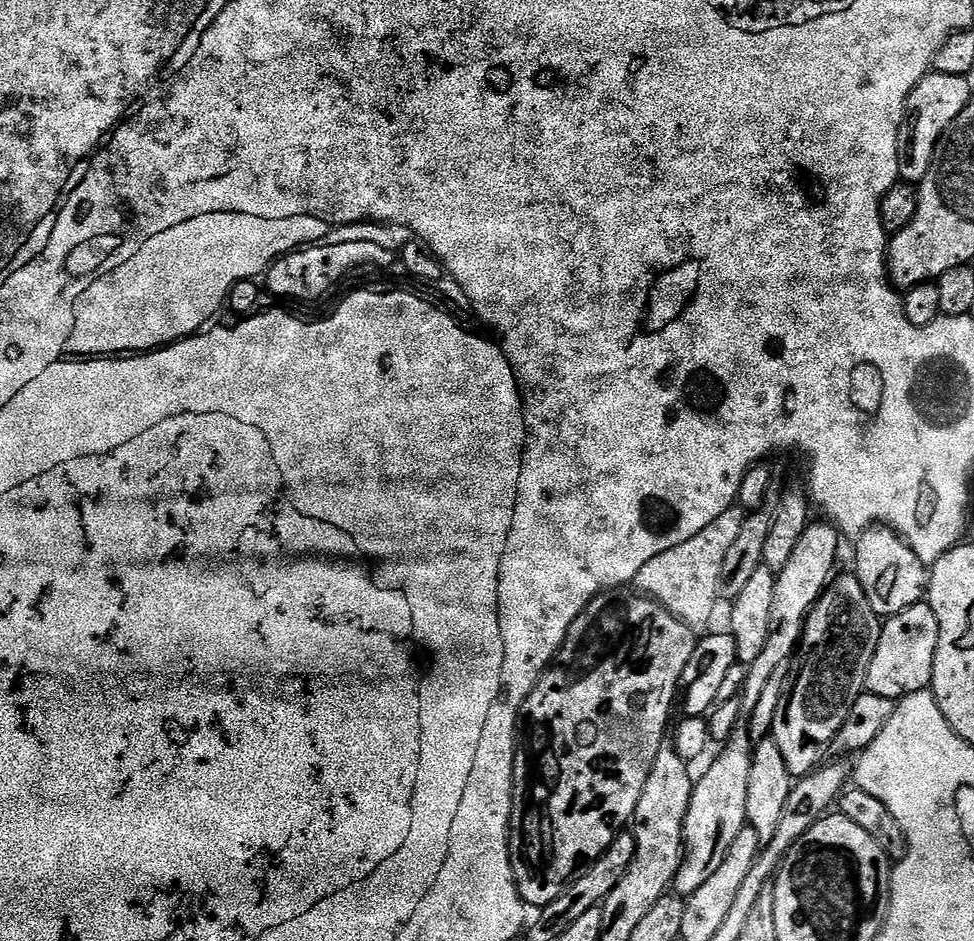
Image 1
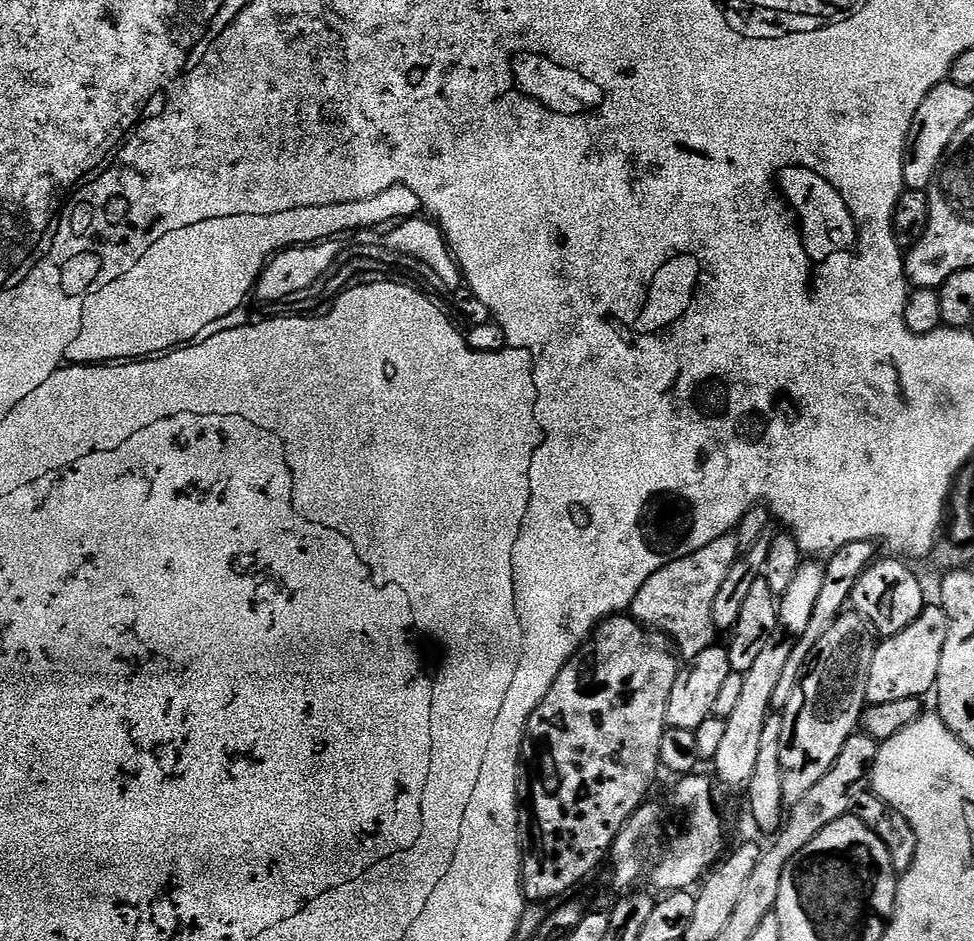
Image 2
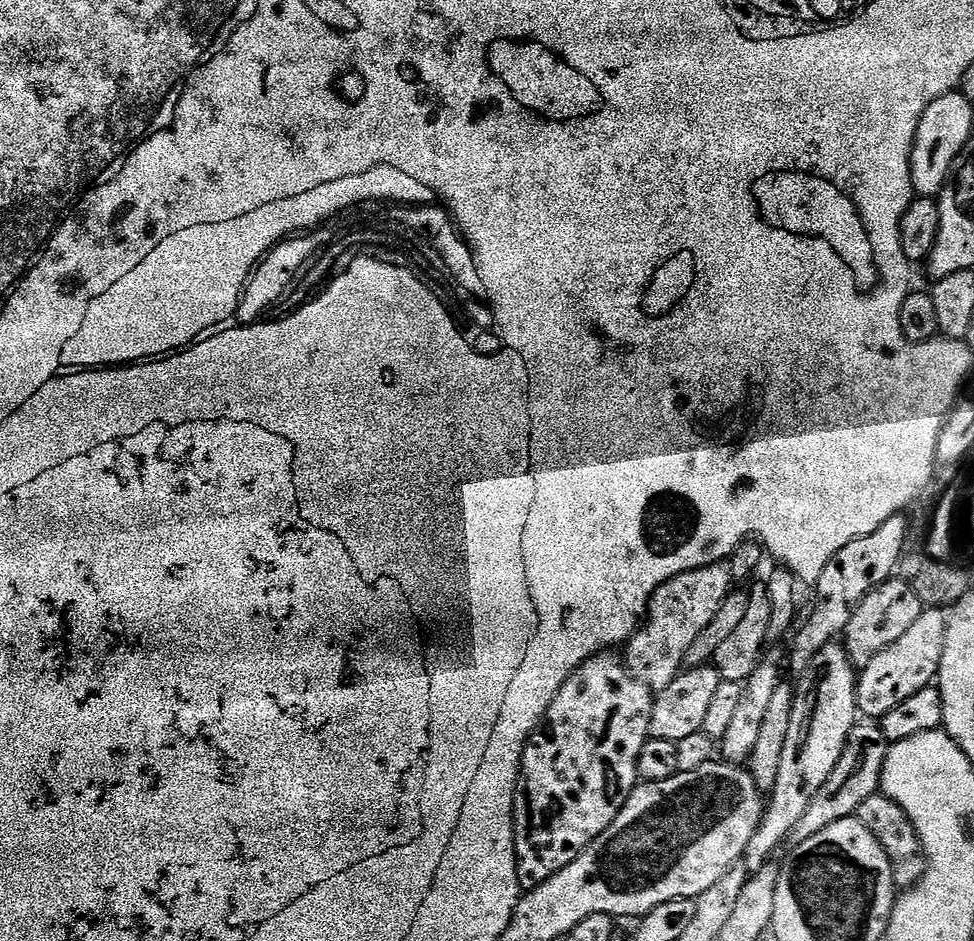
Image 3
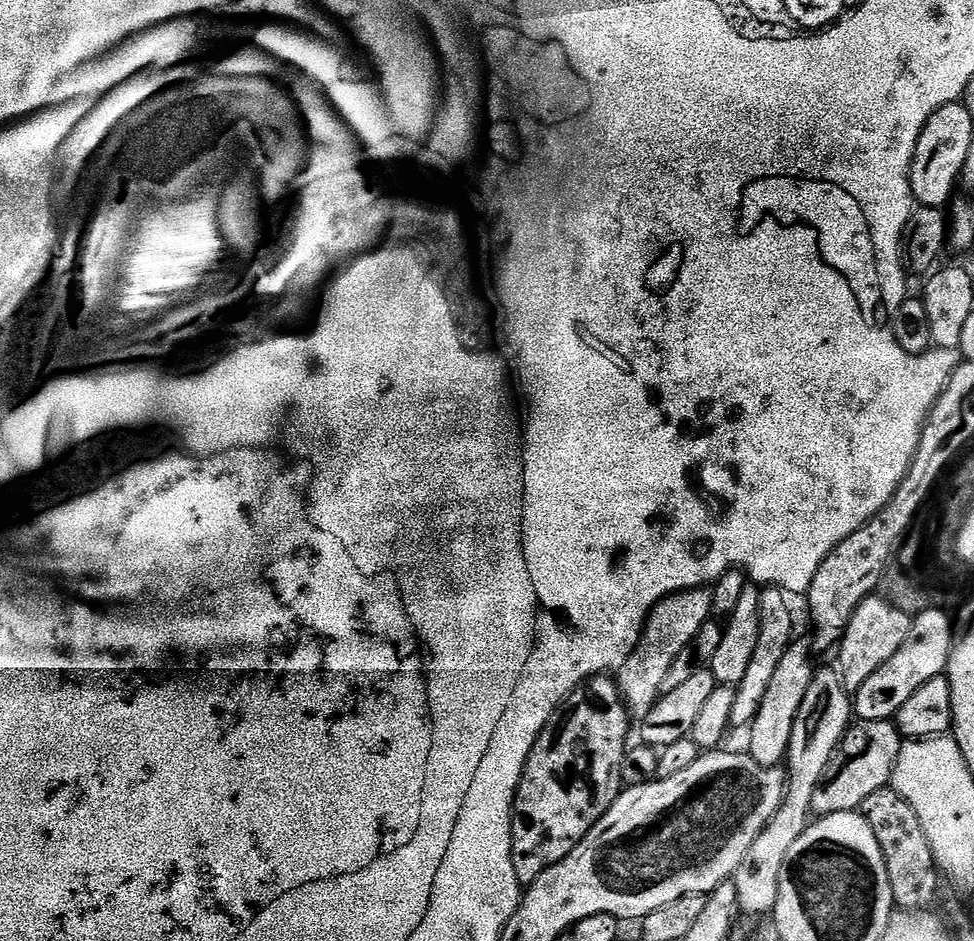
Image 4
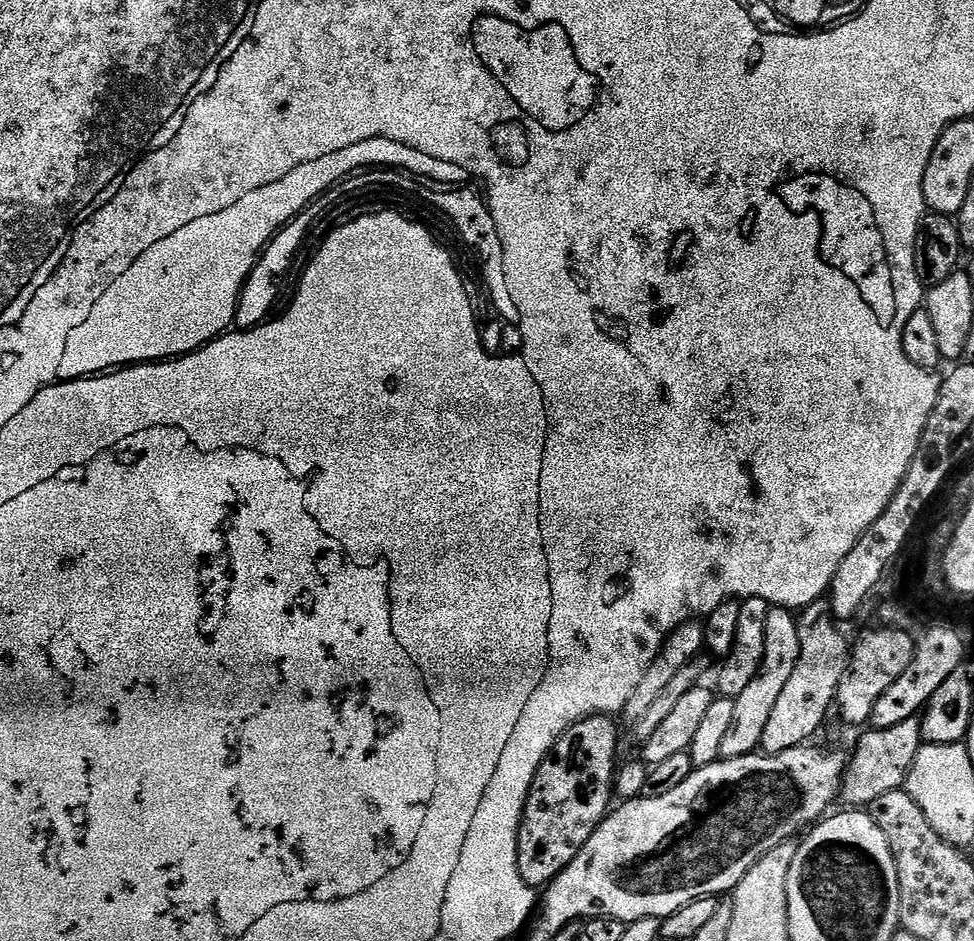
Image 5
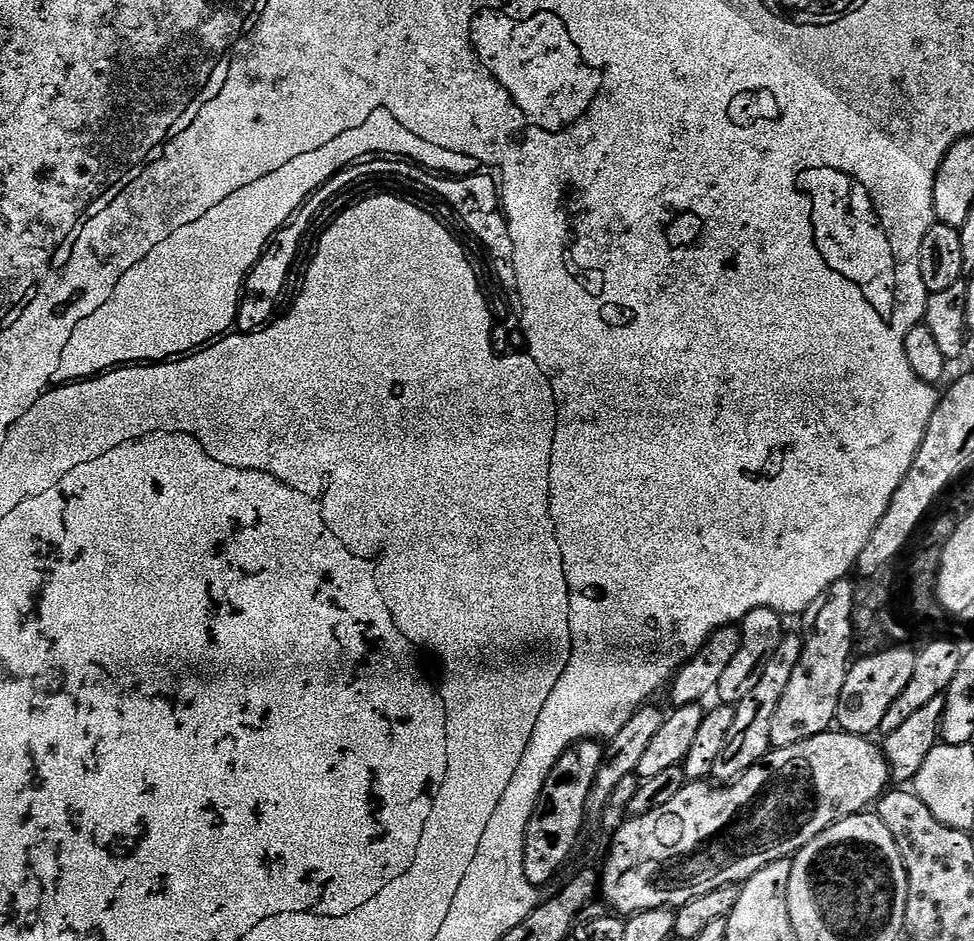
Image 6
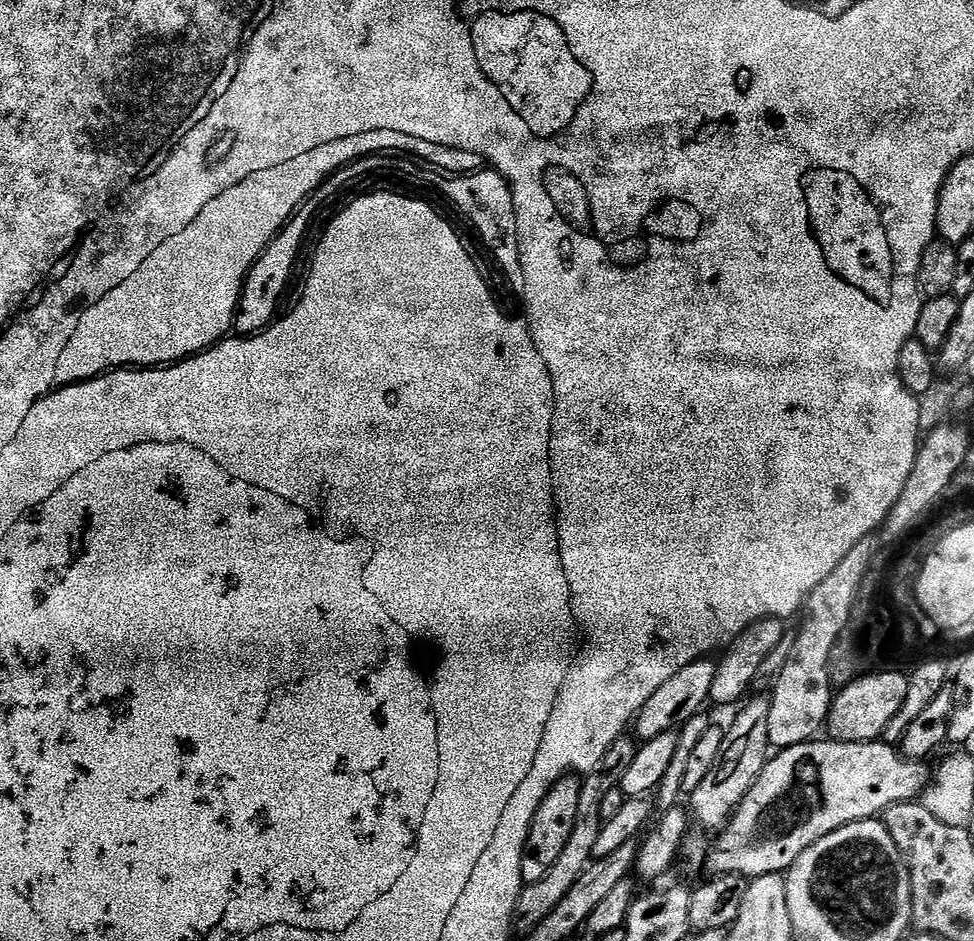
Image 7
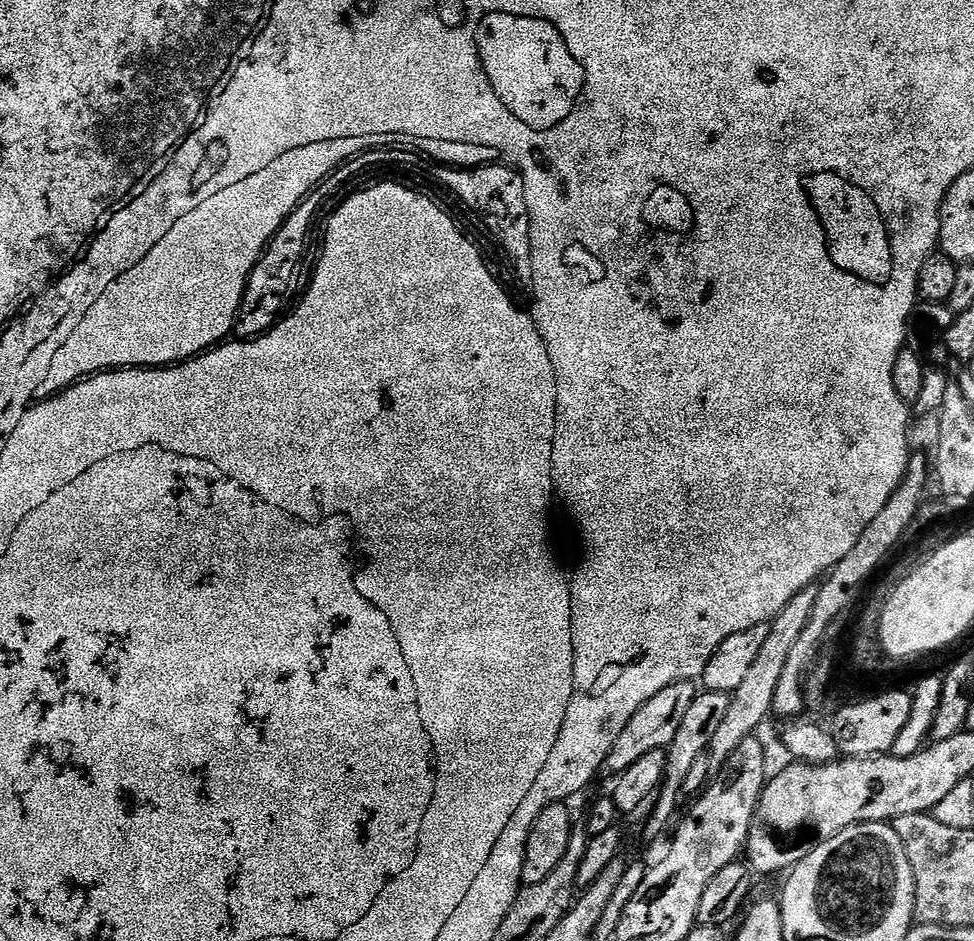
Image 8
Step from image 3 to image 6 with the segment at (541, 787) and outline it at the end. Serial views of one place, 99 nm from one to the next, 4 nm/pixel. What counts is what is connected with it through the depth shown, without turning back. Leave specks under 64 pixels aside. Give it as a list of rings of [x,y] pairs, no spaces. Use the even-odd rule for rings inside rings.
[[[581,740],[564,751],[554,770],[550,770],[524,839],[524,873],[530,883],[537,886],[550,883],[556,871],[571,858],[580,831],[586,828],[584,811],[603,757],[604,749],[597,741]]]

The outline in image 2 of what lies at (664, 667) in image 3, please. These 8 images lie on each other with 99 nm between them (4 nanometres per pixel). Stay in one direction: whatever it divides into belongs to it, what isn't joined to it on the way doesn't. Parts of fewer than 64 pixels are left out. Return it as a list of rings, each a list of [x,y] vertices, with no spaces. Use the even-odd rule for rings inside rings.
[[[729,532],[694,554],[662,566],[662,570],[655,572],[642,590],[638,590],[630,609],[631,615],[649,629],[667,636],[685,661],[693,660],[715,641],[716,629],[711,618],[714,598],[741,550],[735,533]]]

